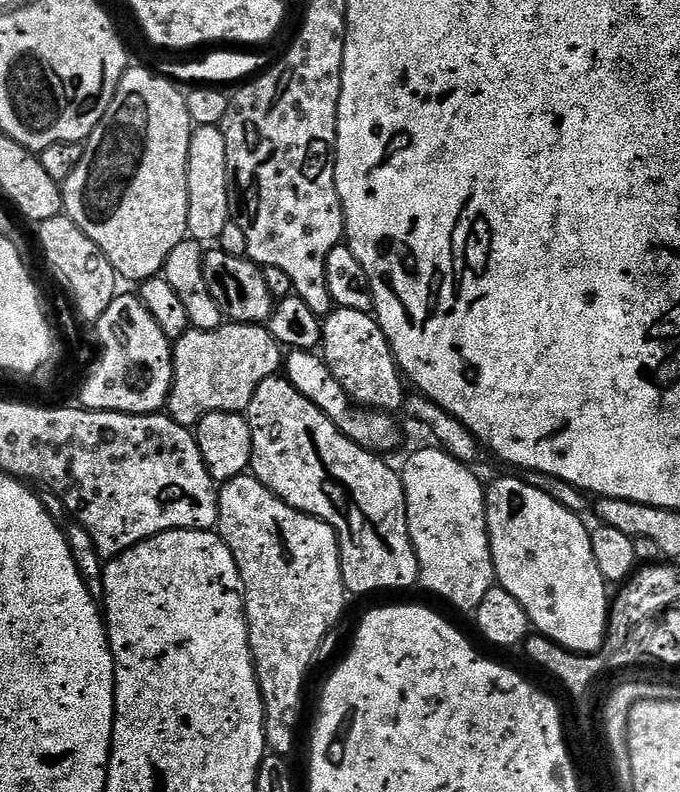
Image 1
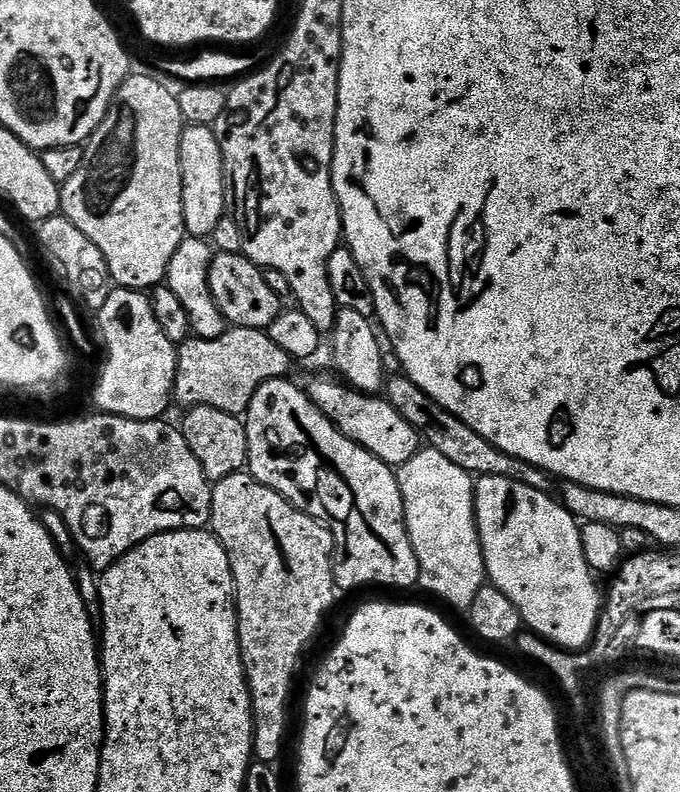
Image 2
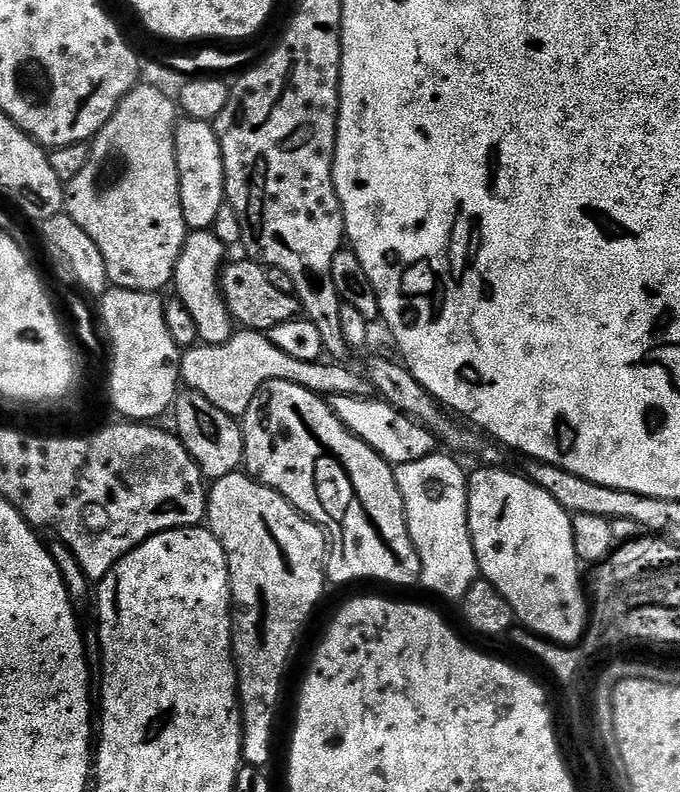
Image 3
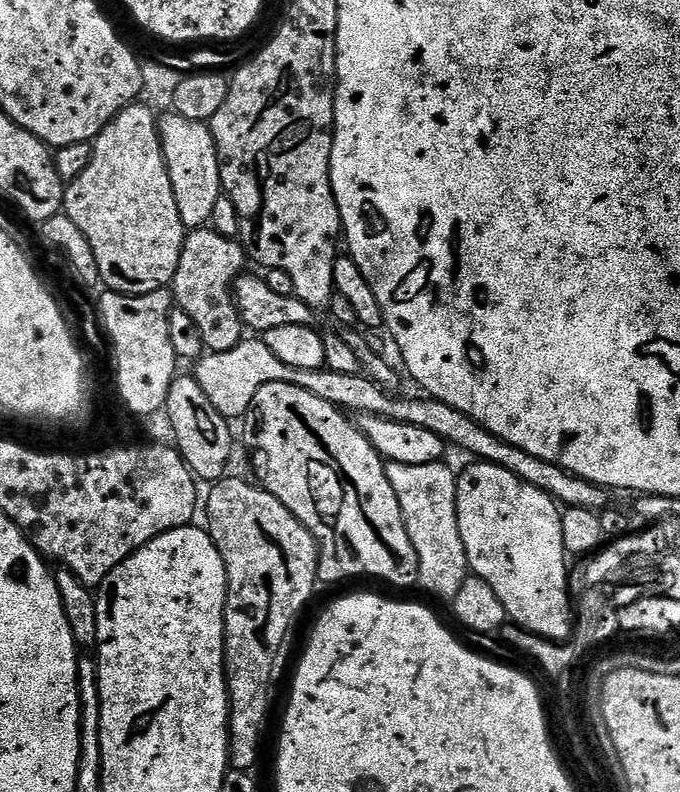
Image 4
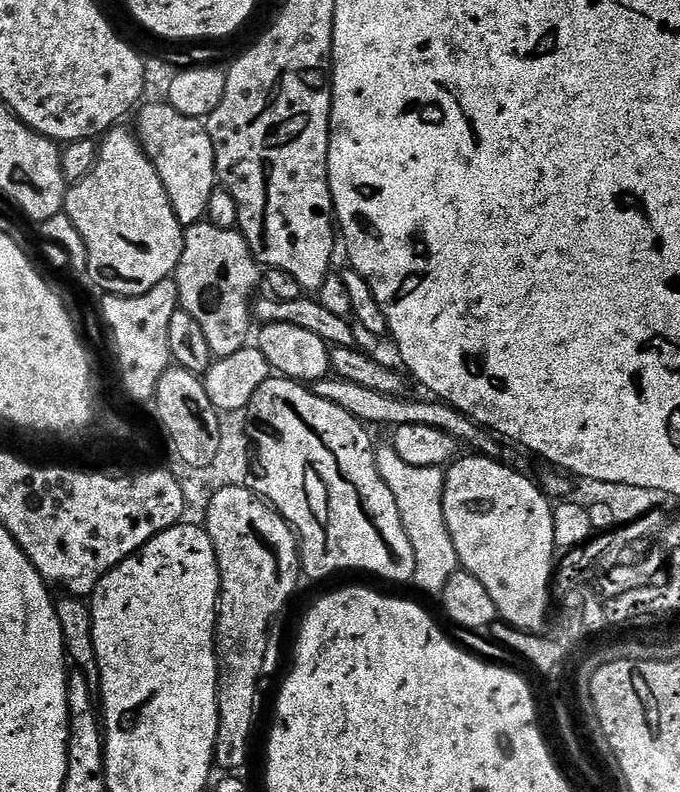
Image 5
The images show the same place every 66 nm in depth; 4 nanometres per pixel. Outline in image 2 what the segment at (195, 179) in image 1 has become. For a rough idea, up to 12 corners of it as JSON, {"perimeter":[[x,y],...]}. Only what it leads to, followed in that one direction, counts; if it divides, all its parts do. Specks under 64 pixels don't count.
{"perimeter":[[211,127],[180,143],[184,227],[211,237],[226,215],[226,165]]}

